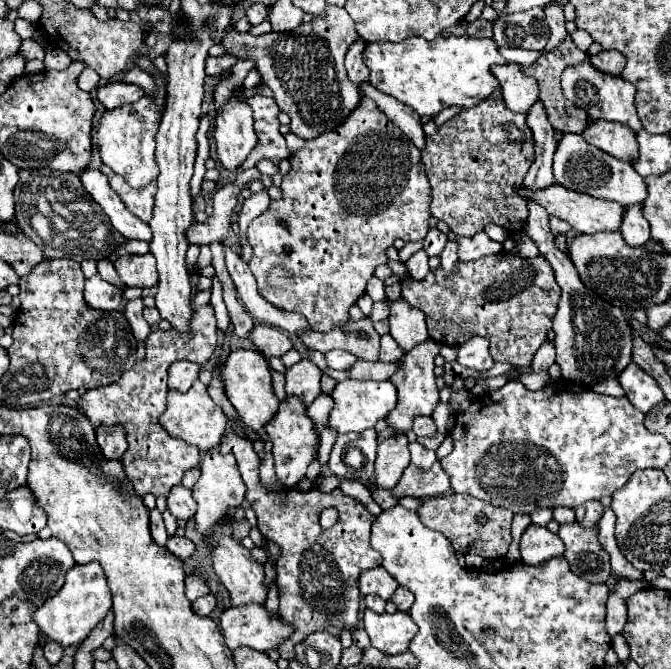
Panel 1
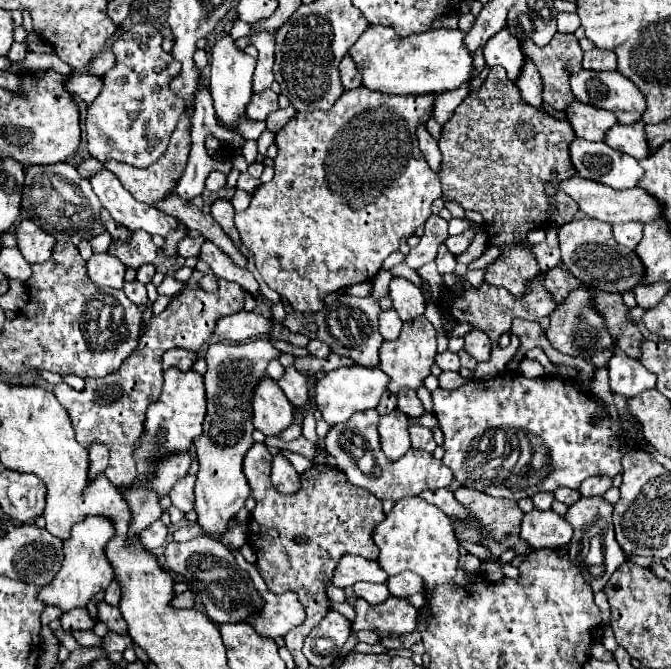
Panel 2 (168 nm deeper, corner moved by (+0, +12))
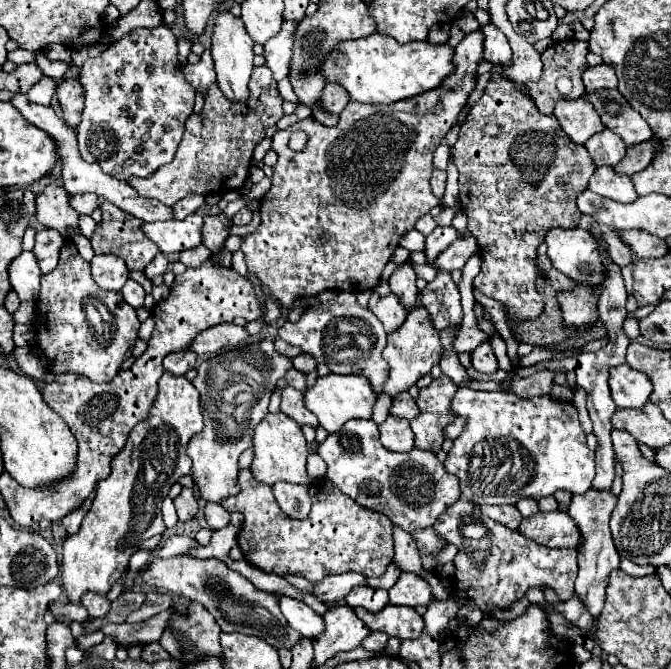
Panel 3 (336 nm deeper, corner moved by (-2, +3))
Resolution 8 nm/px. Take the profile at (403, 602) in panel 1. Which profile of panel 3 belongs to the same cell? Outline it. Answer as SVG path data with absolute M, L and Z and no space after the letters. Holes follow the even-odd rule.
M401 573L397 583L389 589L389 603L393 605L427 605L433 599L431 587L425 579L413 573Z

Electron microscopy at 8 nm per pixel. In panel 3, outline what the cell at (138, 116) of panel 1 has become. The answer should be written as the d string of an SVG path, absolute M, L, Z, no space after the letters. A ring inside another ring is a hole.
M167 25L129 31L101 55L89 57L77 79L85 97L77 141L87 163L99 163L103 173L127 181L133 175L149 177L173 159L185 121L193 113L195 89L181 71L177 39Z

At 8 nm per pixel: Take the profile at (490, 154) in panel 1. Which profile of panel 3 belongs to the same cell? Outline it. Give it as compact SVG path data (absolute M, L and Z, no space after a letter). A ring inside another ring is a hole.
M493 73L491 79L487 81L485 85L485 95L481 95L481 99L477 101L477 105L471 107L469 115L467 115L467 121L463 123L461 131L459 131L459 139L453 147L453 161L459 169L459 205L463 209L463 213L469 217L469 225L467 229L471 231L471 235L477 239L479 243L479 255L481 255L481 273L475 277L473 285L479 293L487 295L487 297L493 297L495 301L499 303L507 303L509 305L509 317L511 319L535 319L543 313L543 299L541 295L537 293L535 289L535 277L537 277L537 265L535 265L535 257L537 257L537 247L545 241L545 235L551 227L577 227L579 225L579 219L581 219L581 211L577 209L575 205L575 199L581 191L587 189L587 183L589 183L589 177L593 175L593 171L597 169L597 165L591 161L587 149L579 143L571 143L571 139L563 133L559 121L553 117L553 115L543 115L537 111L533 99L529 95L525 95L521 89L517 89L517 85L513 81L509 81L507 77L499 75L499 73Z

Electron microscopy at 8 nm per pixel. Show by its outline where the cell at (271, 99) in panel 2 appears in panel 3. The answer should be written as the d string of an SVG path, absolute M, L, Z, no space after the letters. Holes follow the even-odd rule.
M267 65L253 67L249 81L249 101L225 103L225 97L217 83L211 83L205 95L201 113L191 113L185 123L185 135L177 147L171 163L159 167L151 177L131 177L127 183L141 195L157 199L167 207L173 207L189 193L211 195L225 193L229 189L241 189L249 177L251 157L257 143L265 139L265 131L283 117L283 97Z

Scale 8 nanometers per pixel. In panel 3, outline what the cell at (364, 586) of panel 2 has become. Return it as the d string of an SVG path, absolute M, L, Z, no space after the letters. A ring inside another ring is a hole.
M363 585L363 587L351 589L351 593L347 593L345 601L347 601L347 605L351 609L363 607L363 609L375 613L375 611L381 611L387 605L389 597L387 597L387 591L385 589L371 589L371 587L365 587Z

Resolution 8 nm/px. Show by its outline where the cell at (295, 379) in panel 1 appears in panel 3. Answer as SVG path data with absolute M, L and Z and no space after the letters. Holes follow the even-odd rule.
M285 387L281 391L281 411L287 417L291 417L293 421L297 421L299 425L311 425L311 427L319 425L317 419L315 419L315 415L303 405L303 391Z

